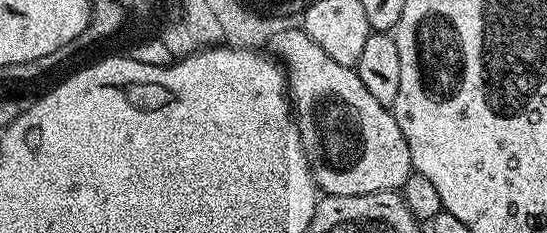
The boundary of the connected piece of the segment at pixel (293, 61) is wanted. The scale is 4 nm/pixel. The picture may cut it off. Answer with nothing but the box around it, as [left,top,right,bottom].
[273,29,413,195]

